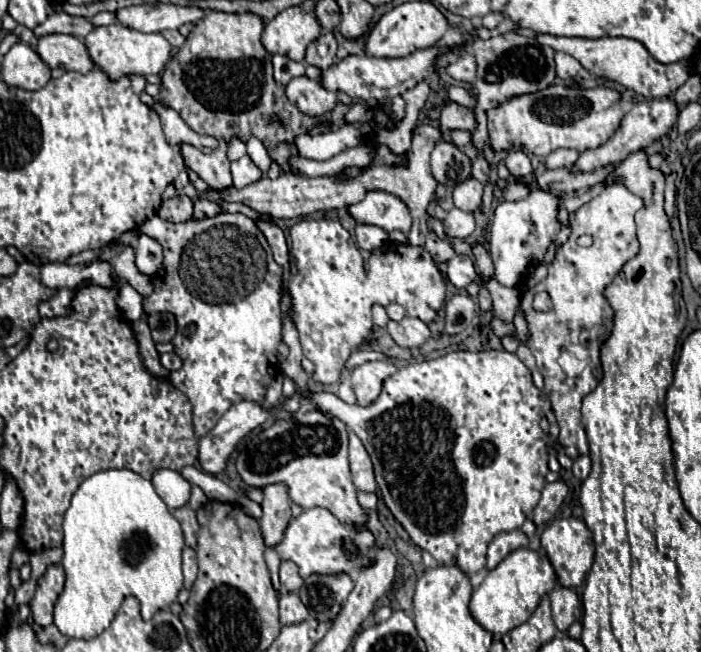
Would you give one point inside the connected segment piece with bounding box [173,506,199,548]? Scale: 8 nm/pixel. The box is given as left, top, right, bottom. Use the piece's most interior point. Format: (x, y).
(186, 516)

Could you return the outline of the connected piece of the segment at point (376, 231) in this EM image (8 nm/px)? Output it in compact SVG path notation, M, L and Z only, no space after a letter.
M357 224L355 228L355 238L357 238L357 246L361 250L375 250L379 246L383 246L387 242L387 232L383 228L377 226L369 226L369 224Z

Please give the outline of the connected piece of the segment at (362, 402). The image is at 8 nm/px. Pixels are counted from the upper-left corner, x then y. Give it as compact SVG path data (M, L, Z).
M365 362L351 372L353 390L359 406L369 406L383 390L383 382L397 372L393 362Z

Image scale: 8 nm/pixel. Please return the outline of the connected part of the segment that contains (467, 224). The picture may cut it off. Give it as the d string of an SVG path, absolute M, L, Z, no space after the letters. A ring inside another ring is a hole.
M453 208L453 210L447 214L443 226L445 226L445 236L447 236L449 240L467 238L467 236L471 236L471 232L475 230L475 220L473 220L473 214L463 212L463 210L459 210L459 208Z

